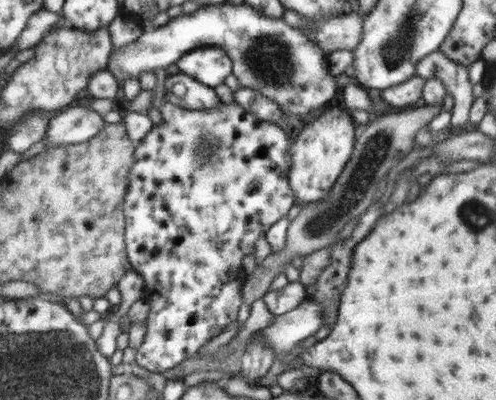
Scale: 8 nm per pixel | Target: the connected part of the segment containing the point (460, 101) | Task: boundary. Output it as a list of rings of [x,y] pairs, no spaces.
[[[440,50],[426,56],[417,66],[417,75],[432,80],[439,78],[445,84],[447,92],[454,98],[451,129],[463,131],[468,124],[474,101],[474,88],[470,83],[468,67],[456,64]]]

